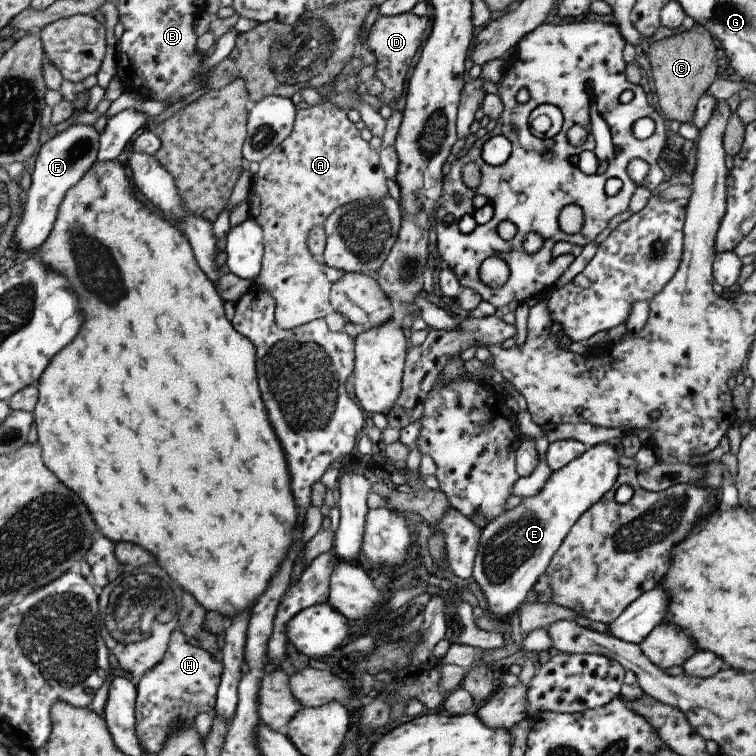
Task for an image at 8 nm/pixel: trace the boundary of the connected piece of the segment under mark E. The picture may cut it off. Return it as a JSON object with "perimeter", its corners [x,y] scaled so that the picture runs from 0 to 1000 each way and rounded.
{"perimeter":[[[815,585],[813,587],[796,586],[779,591],[746,619],[735,624],[730,623],[717,648],[713,648],[706,656],[690,657],[688,667],[676,675],[667,673],[638,698],[624,762],[640,782],[648,808],[657,812],[659,816],[672,821],[673,815],[687,807],[713,763],[722,758],[731,733],[741,725],[767,681],[811,646],[823,619],[817,612],[819,602],[813,589]]]}

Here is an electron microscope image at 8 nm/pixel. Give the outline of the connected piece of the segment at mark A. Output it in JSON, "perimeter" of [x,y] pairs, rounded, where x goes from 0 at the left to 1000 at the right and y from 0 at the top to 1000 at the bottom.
{"perimeter":[[[426,134],[423,138],[413,140],[397,139],[393,140],[390,151],[390,160],[388,164],[386,175],[377,183],[360,204],[356,204],[349,212],[343,214],[343,225],[340,230],[333,231],[333,243],[331,254],[327,261],[329,267],[329,288],[335,288],[347,300],[348,304],[348,321],[349,333],[345,347],[345,358],[339,368],[340,377],[348,382],[352,382],[357,390],[362,393],[364,403],[364,425],[372,435],[385,435],[415,422],[429,422],[430,418],[440,410],[435,398],[435,389],[438,385],[439,374],[434,370],[430,361],[430,349],[425,343],[417,341],[417,339],[409,332],[407,328],[407,311],[415,300],[426,299],[431,294],[434,284],[446,275],[455,272],[460,269],[467,269],[472,265],[484,262],[505,262],[508,258],[513,258],[513,246],[511,245],[511,234],[508,225],[501,213],[501,200],[493,197],[487,187],[481,185],[476,179],[476,173],[471,168],[471,163],[467,163],[460,157],[459,146],[448,144],[443,138],[437,134]]]}

